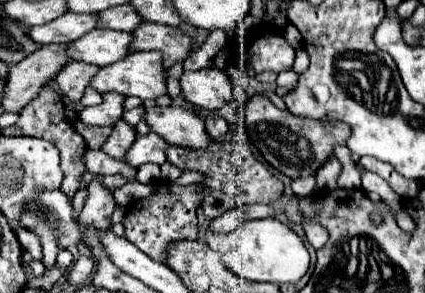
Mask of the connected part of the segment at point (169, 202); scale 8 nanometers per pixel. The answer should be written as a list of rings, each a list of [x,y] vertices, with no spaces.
[[[197,184],[189,186],[173,186],[161,188],[153,196],[135,202],[127,208],[127,216],[123,218],[125,236],[133,242],[141,252],[145,252],[151,260],[167,264],[163,256],[167,256],[167,248],[179,240],[197,240],[197,206],[201,204],[201,192]]]

